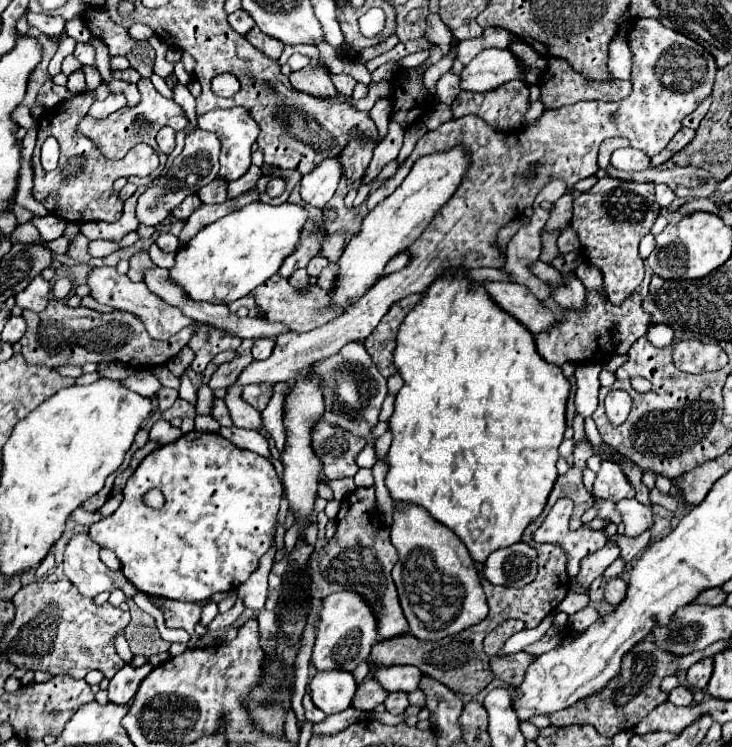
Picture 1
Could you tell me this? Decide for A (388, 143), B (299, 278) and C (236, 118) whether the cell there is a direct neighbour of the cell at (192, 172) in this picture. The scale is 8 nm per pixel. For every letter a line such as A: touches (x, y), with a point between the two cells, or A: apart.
A: apart
B: apart
C: touches (220, 142)

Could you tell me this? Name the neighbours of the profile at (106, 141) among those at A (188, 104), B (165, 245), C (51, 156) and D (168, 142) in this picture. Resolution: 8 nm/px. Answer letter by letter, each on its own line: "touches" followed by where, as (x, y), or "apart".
A: touches (184, 112)
B: apart
C: apart
D: touches (162, 127)

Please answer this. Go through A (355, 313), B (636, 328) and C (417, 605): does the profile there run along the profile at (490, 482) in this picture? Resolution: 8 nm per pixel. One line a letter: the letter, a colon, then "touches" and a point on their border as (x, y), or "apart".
A: touches (444, 274)
B: touches (541, 356)
C: touches (440, 524)

